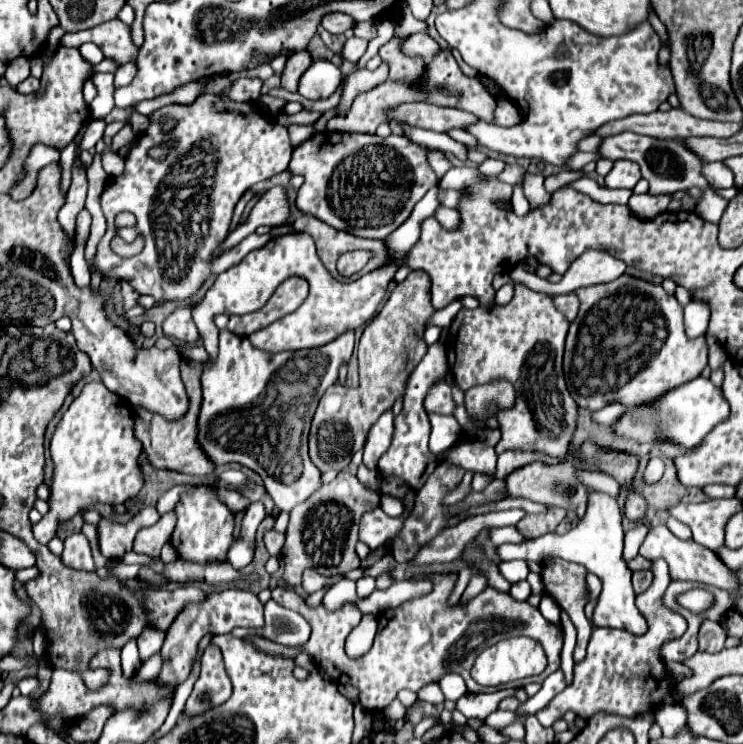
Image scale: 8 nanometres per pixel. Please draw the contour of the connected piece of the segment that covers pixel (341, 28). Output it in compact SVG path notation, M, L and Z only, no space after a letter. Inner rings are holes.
M330 13L322 19L322 27L332 35L342 35L344 31L354 29L356 21L350 15L344 15L344 13Z

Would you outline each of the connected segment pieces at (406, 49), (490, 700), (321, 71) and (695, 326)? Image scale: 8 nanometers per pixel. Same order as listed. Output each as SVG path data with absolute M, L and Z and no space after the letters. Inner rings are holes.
M423 33L410 35L401 46L402 52L409 57L422 56L430 61L440 50L438 43Z
M506 689L506 691L494 691L494 693L484 693L484 695L472 695L466 693L456 701L456 709L466 715L466 719L480 719L486 721L490 713L498 709L498 703L510 695L516 695L516 689Z
M314 61L300 77L298 93L306 99L326 99L340 83L340 69L330 61Z
M692 299L684 307L684 327L686 327L686 335L690 339L704 337L706 335L706 327L708 327L708 319L710 319L708 303L704 303L700 299Z

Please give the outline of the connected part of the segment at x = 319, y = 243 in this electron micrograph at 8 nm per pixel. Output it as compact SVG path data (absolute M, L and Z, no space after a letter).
M300 215L294 223L294 229L296 231L304 231L308 235L312 235L312 239L316 241L316 249L318 249L318 255L324 263L324 267L338 279L338 281L348 281L348 277L342 277L338 271L336 271L336 261L342 253L346 251L354 251L354 249L370 249L376 253L376 257L356 275L350 277L352 279L358 279L360 275L368 273L368 271L374 271L376 267L382 267L384 263L388 263L388 247L384 247L384 241L380 239L362 239L362 237L356 237L356 235L350 235L346 231L338 231L334 227L328 227L326 223L322 223L320 219L312 217L312 215Z

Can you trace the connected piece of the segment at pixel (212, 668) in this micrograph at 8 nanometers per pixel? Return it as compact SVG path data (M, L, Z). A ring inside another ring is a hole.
M210 643L202 655L201 673L184 711L190 715L204 713L210 707L222 705L230 695L232 683L225 670L222 652Z

